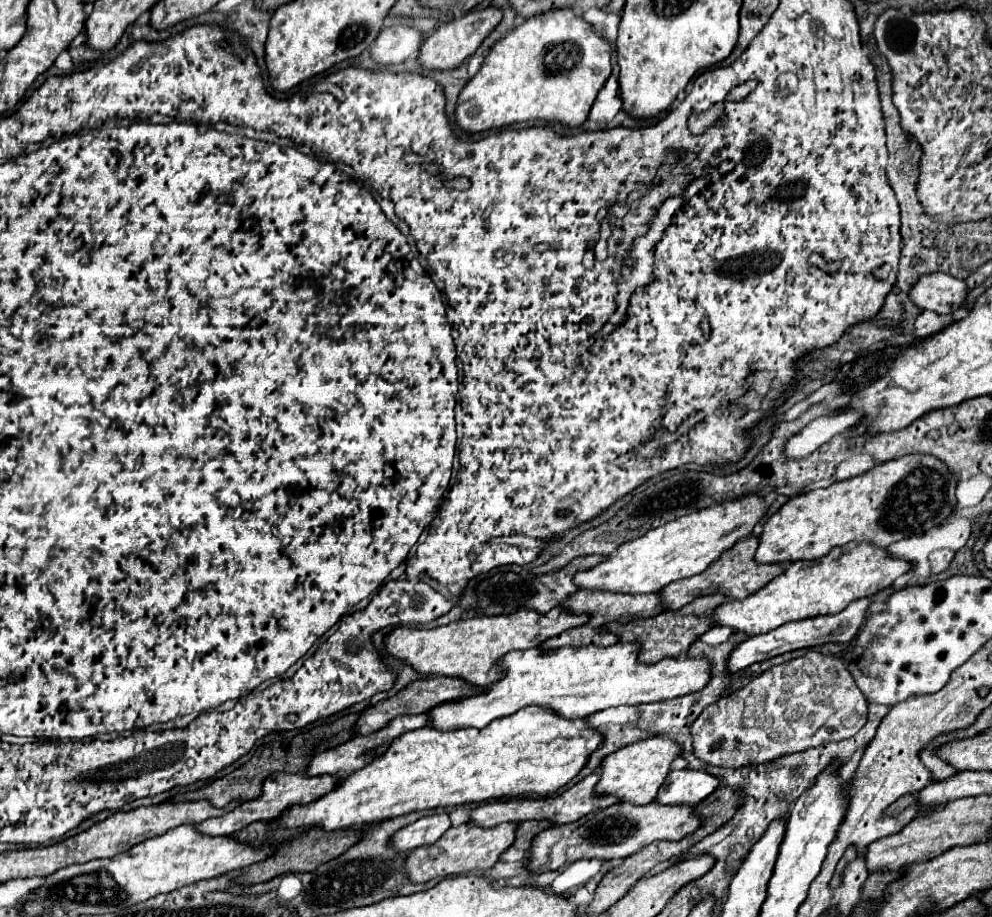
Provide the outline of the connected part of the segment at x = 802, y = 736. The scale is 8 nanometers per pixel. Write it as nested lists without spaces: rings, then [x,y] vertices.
[[[808,651],[802,657],[774,665],[772,669],[754,677],[742,689],[708,705],[702,715],[690,725],[690,733],[694,739],[694,755],[708,765],[726,769],[740,769],[774,761],[790,753],[818,747],[828,741],[842,741],[856,735],[866,723],[866,711],[868,703],[864,699],[864,693],[860,693],[860,689],[852,681],[852,675],[844,667],[842,659],[834,655],[822,655],[818,651]]]

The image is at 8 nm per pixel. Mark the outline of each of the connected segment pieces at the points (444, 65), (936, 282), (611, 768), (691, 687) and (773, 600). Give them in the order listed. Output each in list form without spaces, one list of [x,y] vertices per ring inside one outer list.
[[[486,7],[478,13],[466,13],[464,17],[458,17],[450,23],[440,25],[436,31],[432,31],[420,45],[420,53],[418,53],[418,61],[424,69],[436,71],[436,69],[456,69],[456,65],[462,65],[462,61],[470,55],[474,55],[474,51],[480,47],[480,43],[486,39],[486,35],[500,23],[502,13],[500,9],[494,7]]]
[[[930,273],[912,285],[912,293],[908,293],[908,297],[912,297],[912,303],[920,309],[946,315],[954,313],[960,307],[966,291],[968,287],[964,281],[948,277],[946,273]]]
[[[648,737],[642,741],[636,741],[628,747],[622,747],[620,751],[608,755],[602,759],[598,773],[598,783],[594,787],[596,795],[614,795],[620,799],[620,803],[634,803],[634,805],[648,805],[654,801],[658,787],[664,783],[668,775],[668,765],[672,759],[680,755],[680,745],[670,741],[668,737]]]
[[[616,643],[610,647],[588,645],[588,647],[576,647],[576,649],[562,647],[562,649],[554,649],[554,651],[546,651],[546,649],[510,651],[504,657],[500,657],[500,661],[498,661],[498,667],[502,671],[502,679],[494,681],[482,693],[462,697],[458,701],[446,701],[444,705],[436,705],[436,709],[432,709],[432,713],[428,713],[432,717],[430,727],[440,729],[440,731],[454,731],[454,729],[462,729],[462,727],[486,727],[490,721],[504,717],[504,715],[512,715],[518,709],[528,707],[528,705],[536,705],[542,709],[548,707],[564,719],[582,719],[586,715],[592,715],[596,711],[610,709],[610,707],[642,705],[642,703],[654,703],[654,701],[682,697],[686,693],[694,693],[694,691],[702,689],[710,679],[710,667],[704,659],[680,659],[680,657],[676,657],[676,659],[662,659],[660,663],[654,663],[654,665],[642,665],[636,661],[636,657],[638,657],[636,643],[634,645]]]
[[[848,543],[848,545],[840,545],[836,549],[832,549],[832,553],[828,553],[828,557],[816,559],[816,561],[796,561],[790,563],[782,575],[774,577],[768,585],[764,585],[762,589],[758,589],[756,593],[748,595],[742,601],[728,601],[716,607],[716,611],[712,611],[712,623],[716,625],[724,625],[730,627],[738,633],[748,633],[748,635],[760,635],[760,633],[768,633],[788,621],[798,621],[798,619],[806,619],[806,617],[818,617],[818,615],[832,615],[842,611],[848,603],[862,599],[862,597],[870,597],[874,595],[878,589],[890,587],[892,581],[904,573],[910,571],[910,563],[902,561],[902,559],[894,559],[890,557],[882,547],[874,547],[872,543]]]

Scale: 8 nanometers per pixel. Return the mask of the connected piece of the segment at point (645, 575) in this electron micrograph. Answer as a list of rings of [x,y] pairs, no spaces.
[[[744,495],[736,501],[728,501],[726,505],[716,505],[710,509],[702,509],[690,515],[684,515],[680,519],[674,519],[662,527],[656,527],[652,531],[648,531],[642,537],[636,537],[632,541],[626,541],[622,545],[618,545],[618,549],[614,553],[610,553],[608,557],[604,557],[602,563],[598,563],[592,569],[580,571],[574,575],[574,583],[578,589],[600,589],[600,591],[612,591],[612,593],[656,593],[662,587],[666,587],[672,581],[684,579],[684,577],[692,577],[702,573],[712,561],[716,561],[720,557],[720,553],[724,549],[730,549],[738,539],[748,537],[754,529],[754,525],[760,521],[760,517],[766,513],[766,505],[764,499],[758,495]]]

